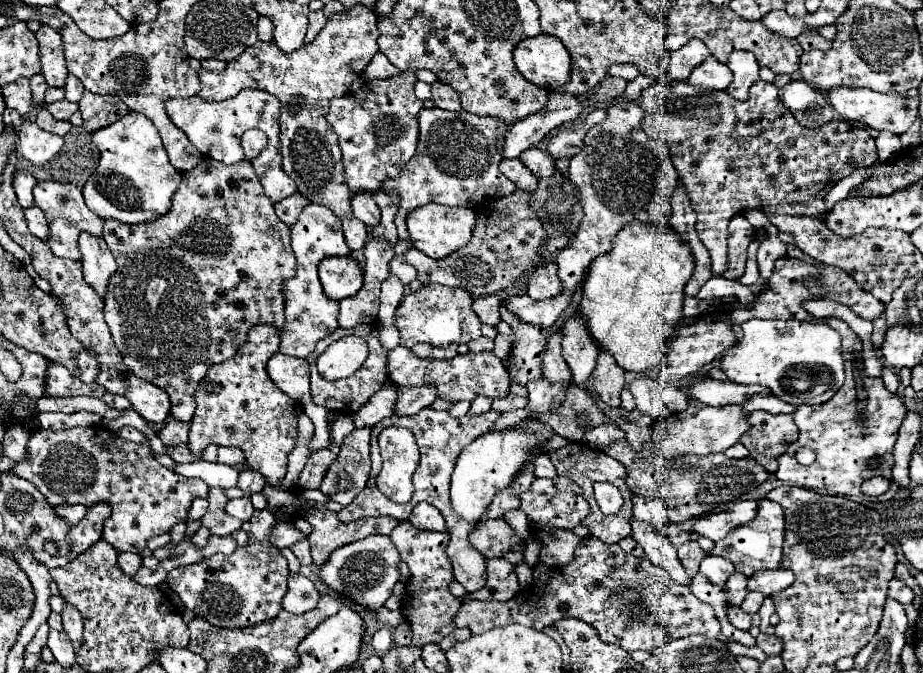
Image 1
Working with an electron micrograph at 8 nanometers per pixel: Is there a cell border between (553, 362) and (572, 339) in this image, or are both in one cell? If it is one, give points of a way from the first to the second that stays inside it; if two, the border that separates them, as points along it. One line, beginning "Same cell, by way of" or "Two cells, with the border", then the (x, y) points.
Two cells, with the border (559, 330), (563, 335), (561, 340), (562, 355), (573, 373), (572, 383)

